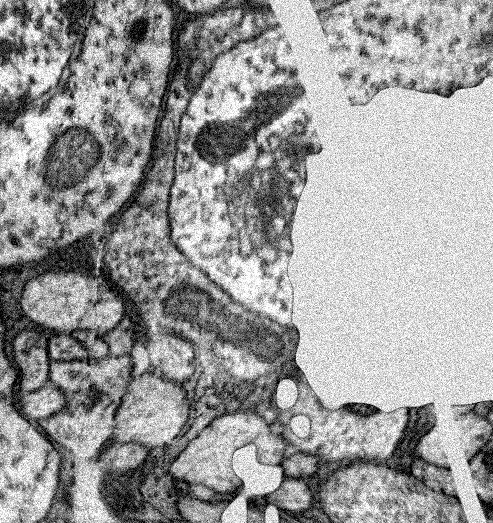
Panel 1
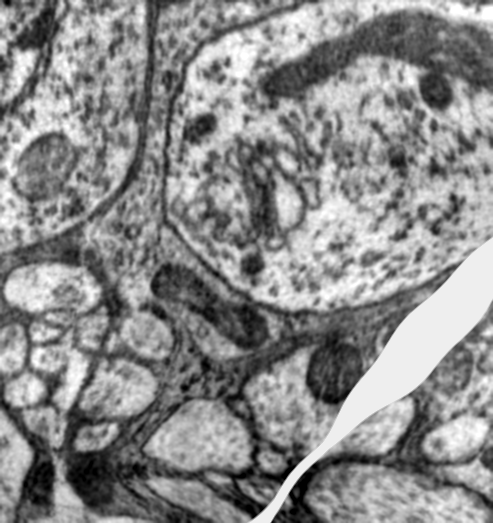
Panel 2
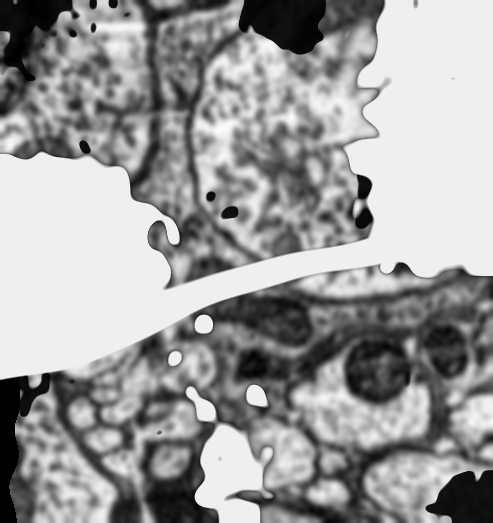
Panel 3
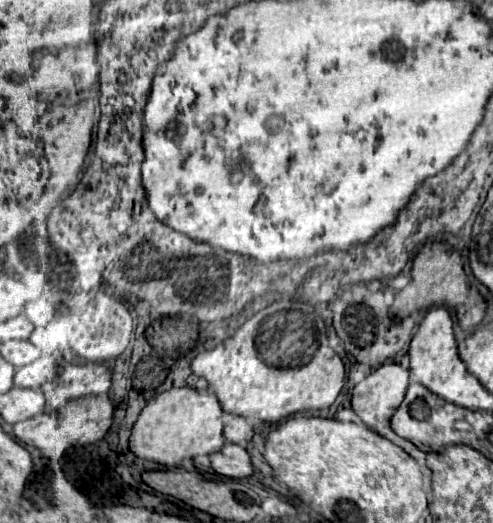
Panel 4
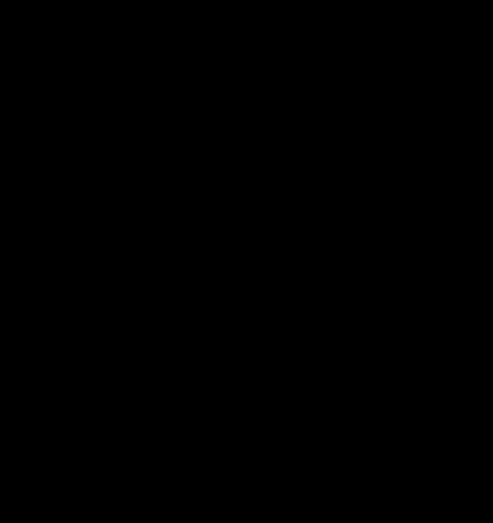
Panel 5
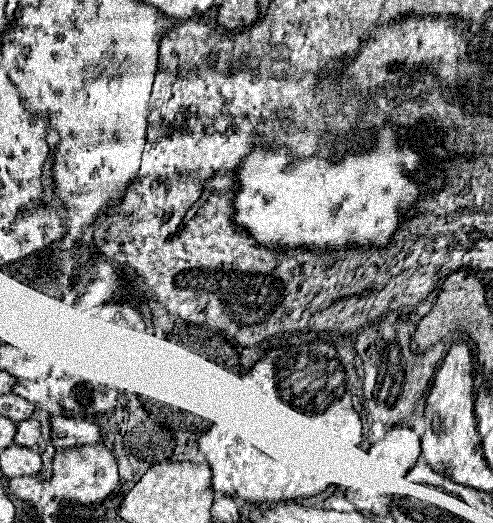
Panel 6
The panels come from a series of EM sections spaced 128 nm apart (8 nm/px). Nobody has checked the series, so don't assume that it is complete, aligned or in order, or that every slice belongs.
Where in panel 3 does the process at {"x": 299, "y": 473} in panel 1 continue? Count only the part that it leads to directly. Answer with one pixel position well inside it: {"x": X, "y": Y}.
{"x": 334, "y": 461}

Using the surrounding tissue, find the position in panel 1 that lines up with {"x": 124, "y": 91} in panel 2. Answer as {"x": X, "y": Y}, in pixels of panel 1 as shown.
{"x": 145, "y": 102}

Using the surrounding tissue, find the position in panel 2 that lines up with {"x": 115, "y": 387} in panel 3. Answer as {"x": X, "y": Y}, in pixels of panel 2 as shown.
{"x": 58, "y": 327}

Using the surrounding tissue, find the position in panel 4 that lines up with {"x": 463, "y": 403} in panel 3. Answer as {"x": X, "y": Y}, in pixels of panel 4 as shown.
{"x": 374, "y": 373}

